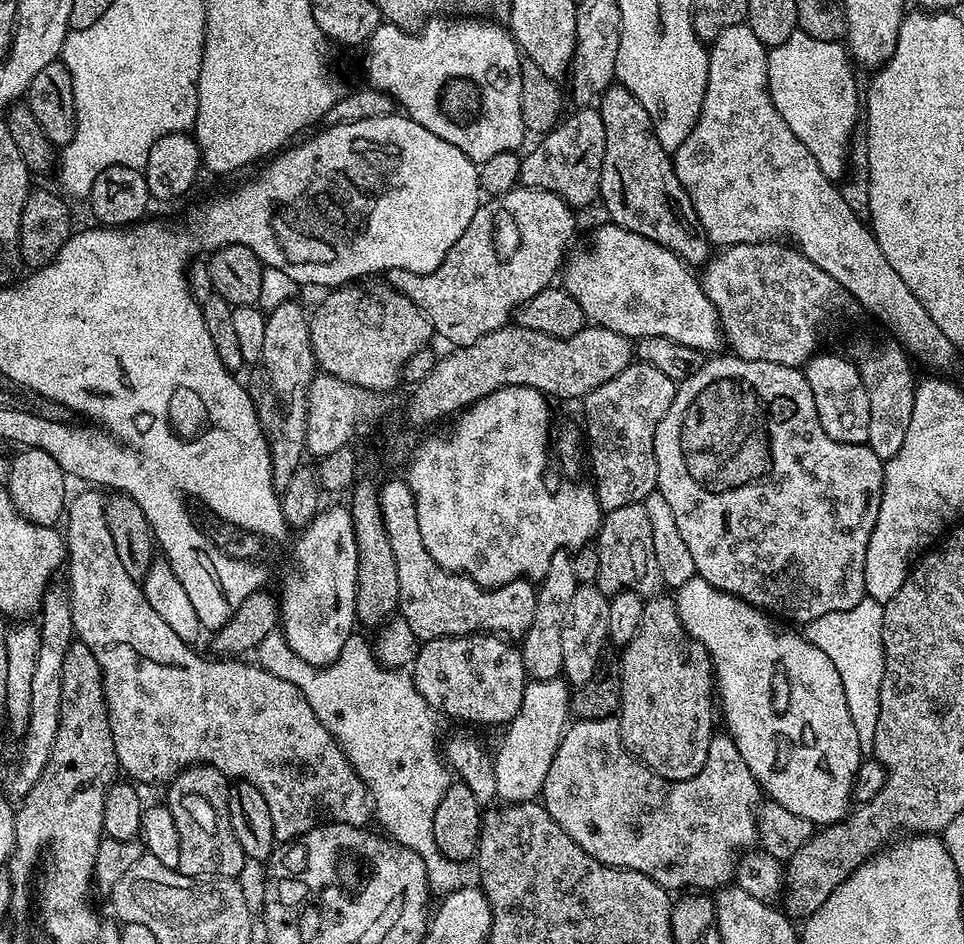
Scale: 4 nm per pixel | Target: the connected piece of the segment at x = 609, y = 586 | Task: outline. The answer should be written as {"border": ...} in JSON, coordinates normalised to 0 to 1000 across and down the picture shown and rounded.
{"border":[[[667,534],[641,536],[641,540],[630,543],[623,550],[616,579],[620,583],[620,608],[616,618],[631,632],[645,627],[661,627],[675,633],[686,626],[683,591],[678,587],[678,565],[674,561],[674,544],[670,544]]]}

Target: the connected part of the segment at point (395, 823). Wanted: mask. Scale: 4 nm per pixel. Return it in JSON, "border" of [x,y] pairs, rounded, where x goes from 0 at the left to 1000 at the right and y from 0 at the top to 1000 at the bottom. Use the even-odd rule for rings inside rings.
{"border":[[[289,668],[276,672],[276,676],[272,676],[272,680],[263,688],[263,699],[280,714],[313,731],[330,765],[334,765],[334,769],[342,773],[342,778],[382,834],[389,868],[394,868],[393,876],[411,893],[429,900],[429,905],[438,909],[442,917],[445,942],[449,946],[456,945],[455,947],[477,942],[482,935],[481,924],[477,921],[480,918],[474,912],[460,907],[454,900],[454,892],[450,892],[450,858],[454,858],[454,850],[459,850],[459,841],[463,841],[467,829],[467,815],[459,804],[454,788],[452,792],[454,756],[445,748],[442,739],[434,735],[426,715],[414,708],[404,708],[395,703],[388,694],[387,683],[383,679],[381,682],[372,672],[362,674],[355,684],[355,693],[351,693],[348,701],[338,703],[335,708],[327,708],[325,703],[318,703],[316,699],[309,697],[309,693],[305,693],[305,689]]]}

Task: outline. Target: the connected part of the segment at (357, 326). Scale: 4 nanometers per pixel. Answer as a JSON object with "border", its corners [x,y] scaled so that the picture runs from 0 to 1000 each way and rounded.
{"border":[[[366,299],[360,303],[350,303],[339,310],[340,314],[328,327],[323,327],[320,336],[322,350],[322,367],[326,371],[326,379],[331,393],[340,394],[346,400],[355,400],[355,405],[366,407],[368,411],[379,411],[391,417],[402,417],[402,414],[417,403],[421,383],[434,374],[434,371],[445,368],[450,353],[444,334],[421,311],[404,305],[401,300],[382,301],[372,305],[372,300]]]}

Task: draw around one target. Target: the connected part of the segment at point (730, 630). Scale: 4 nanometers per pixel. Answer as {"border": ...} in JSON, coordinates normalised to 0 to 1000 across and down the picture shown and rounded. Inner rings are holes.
{"border":[[[724,609],[706,623],[700,624],[699,635],[710,671],[714,673],[714,677],[723,678],[734,690],[734,696],[739,698],[741,729],[745,734],[746,753],[747,750],[751,753],[751,767],[755,770],[752,771],[754,779],[758,780],[761,790],[766,790],[766,799],[770,799],[774,811],[778,811],[778,820],[782,820],[782,824],[788,829],[789,840],[796,846],[807,850],[807,854],[815,854],[815,858],[828,862],[828,867],[836,867],[844,875],[870,873],[880,863],[882,853],[885,851],[884,829],[894,804],[894,793],[890,786],[890,773],[886,773],[886,761],[882,761],[882,748],[878,748],[878,731],[873,731],[873,718],[869,718],[869,710],[865,710],[865,701],[861,701],[861,697],[857,697],[857,693],[853,693],[849,684],[835,678],[829,668],[821,669],[820,666],[812,665],[817,663],[810,660],[808,656],[788,647],[787,644],[781,644],[779,640],[766,635],[765,631],[758,631],[756,627],[737,621],[737,617],[732,617]]]}

